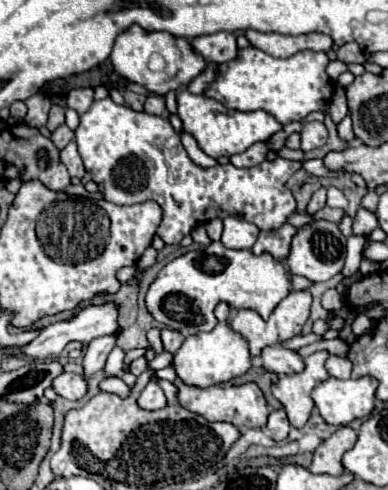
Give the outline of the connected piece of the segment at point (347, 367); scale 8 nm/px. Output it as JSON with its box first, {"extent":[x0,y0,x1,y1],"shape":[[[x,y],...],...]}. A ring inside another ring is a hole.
{"extent":[326,355,352,379],"shape":[[[330,355],[328,361],[326,361],[326,369],[336,379],[348,379],[350,377],[350,371],[352,371],[352,363],[346,357]]]}

